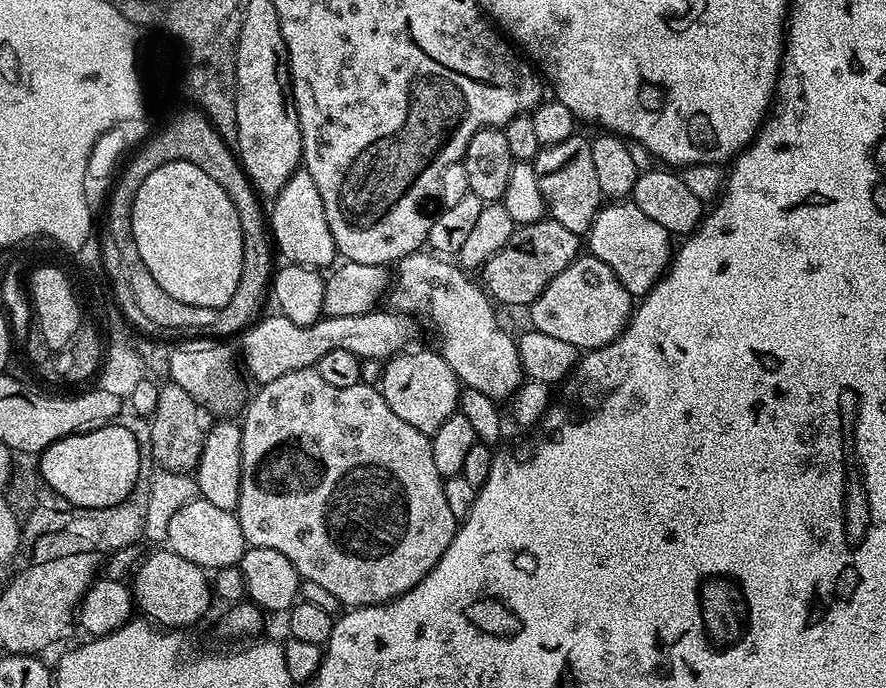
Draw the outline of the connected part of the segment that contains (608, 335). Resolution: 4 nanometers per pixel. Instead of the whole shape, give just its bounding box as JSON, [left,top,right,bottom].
[527,254,634,350]

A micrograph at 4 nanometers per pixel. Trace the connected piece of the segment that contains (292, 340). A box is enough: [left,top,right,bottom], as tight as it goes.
[243,310,414,385]

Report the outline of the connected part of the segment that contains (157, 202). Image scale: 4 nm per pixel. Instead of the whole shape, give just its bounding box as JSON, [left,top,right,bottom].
[132,160,244,310]

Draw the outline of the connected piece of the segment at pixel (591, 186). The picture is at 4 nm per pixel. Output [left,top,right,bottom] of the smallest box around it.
[534,134,602,234]

